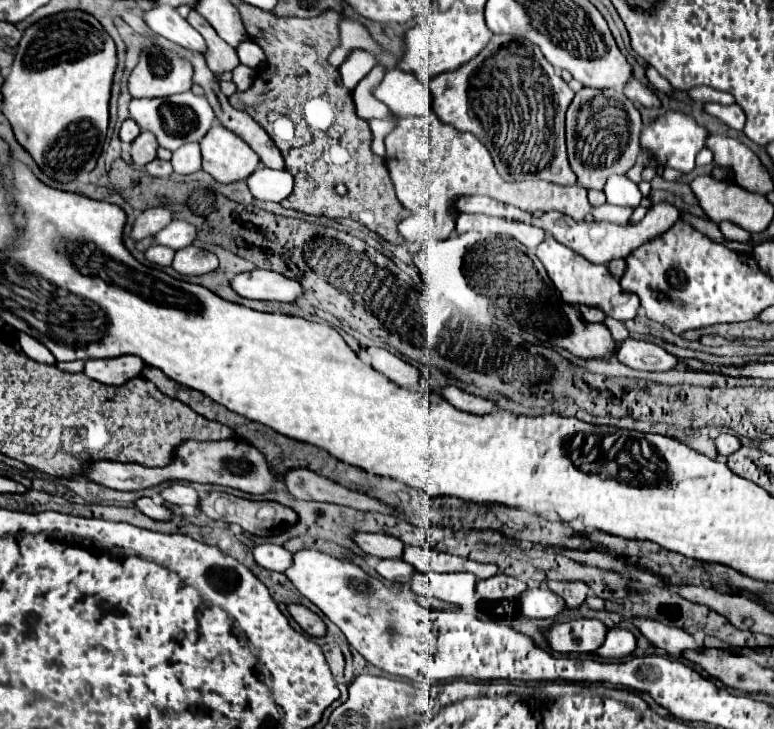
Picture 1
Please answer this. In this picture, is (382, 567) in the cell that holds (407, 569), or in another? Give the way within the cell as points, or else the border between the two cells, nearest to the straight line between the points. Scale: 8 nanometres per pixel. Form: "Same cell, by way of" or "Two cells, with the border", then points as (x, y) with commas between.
Same cell, by way of (395, 570)

